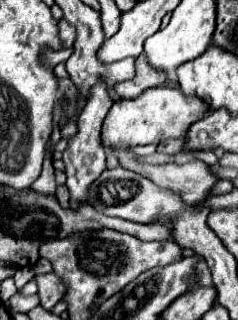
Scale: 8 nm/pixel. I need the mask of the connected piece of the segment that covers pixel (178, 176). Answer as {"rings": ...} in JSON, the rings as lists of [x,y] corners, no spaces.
{"rings":[[[115,149],[121,165],[131,169],[147,179],[151,179],[157,187],[173,191],[179,195],[187,205],[203,203],[209,195],[219,177],[211,171],[211,167],[199,159],[187,161],[183,165],[167,163],[167,165],[147,165],[133,157],[129,149]]]}

